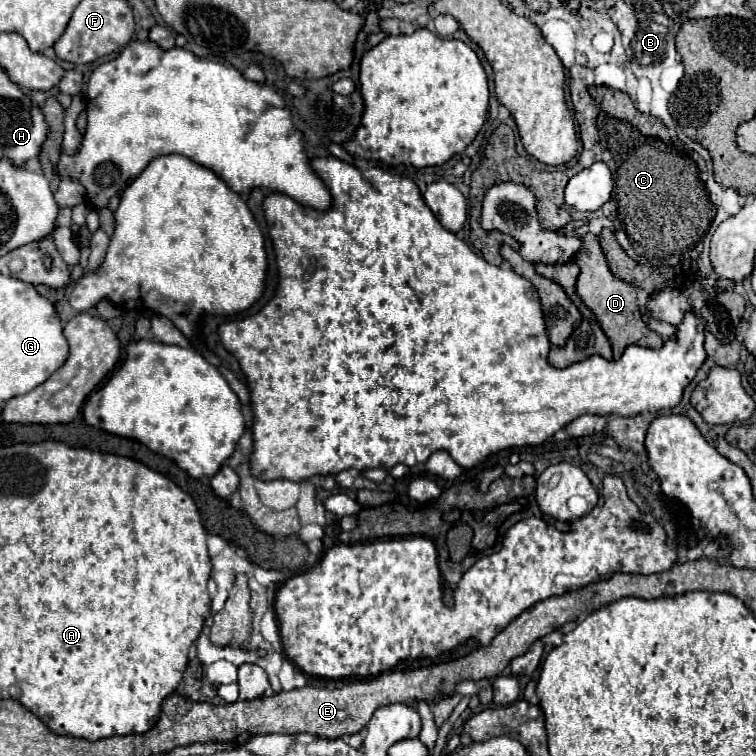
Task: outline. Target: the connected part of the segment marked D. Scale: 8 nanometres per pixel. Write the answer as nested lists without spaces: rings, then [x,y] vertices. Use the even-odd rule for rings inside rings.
[[[594,234],[584,236],[582,250],[576,254],[576,264],[580,266],[576,292],[582,298],[582,302],[596,314],[600,328],[604,330],[604,334],[608,336],[608,340],[612,344],[614,360],[618,360],[622,356],[622,352],[626,350],[626,346],[630,346],[630,344],[638,344],[638,346],[646,346],[646,348],[662,348],[664,340],[640,316],[638,302],[636,302],[636,288],[628,282],[622,282],[620,278],[616,278],[610,272],[606,256],[600,248],[598,236],[594,236]]]

